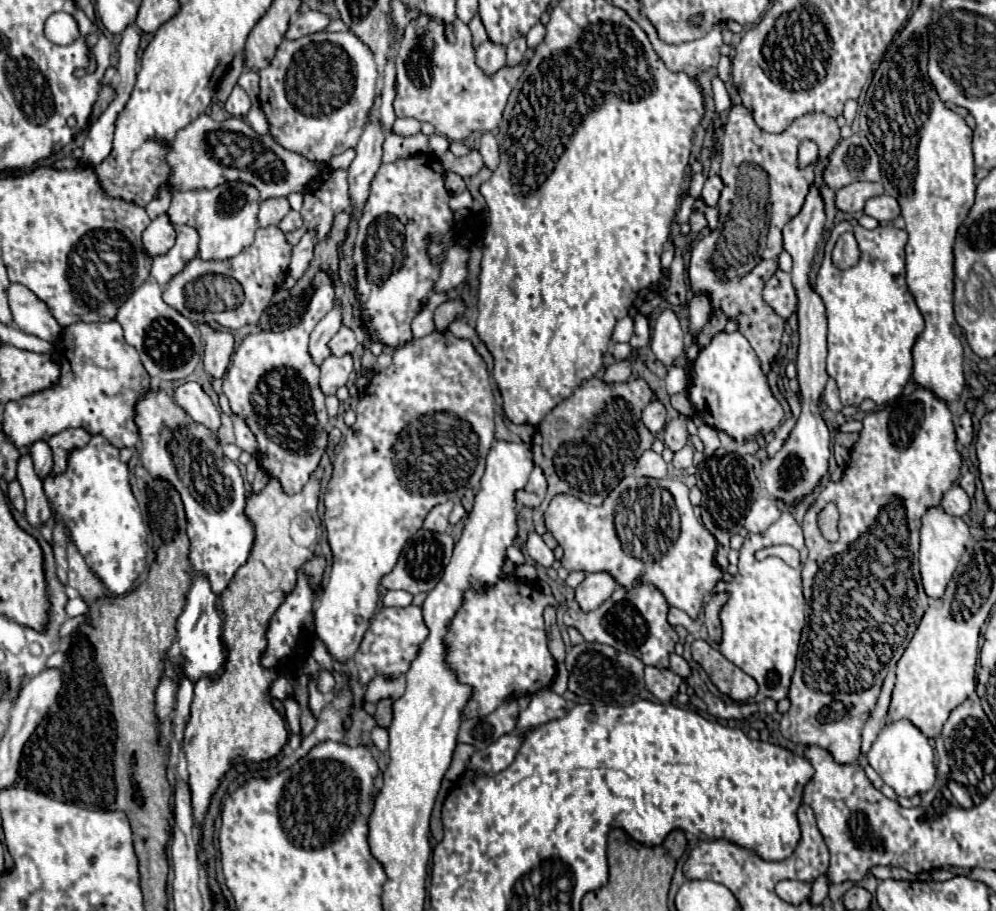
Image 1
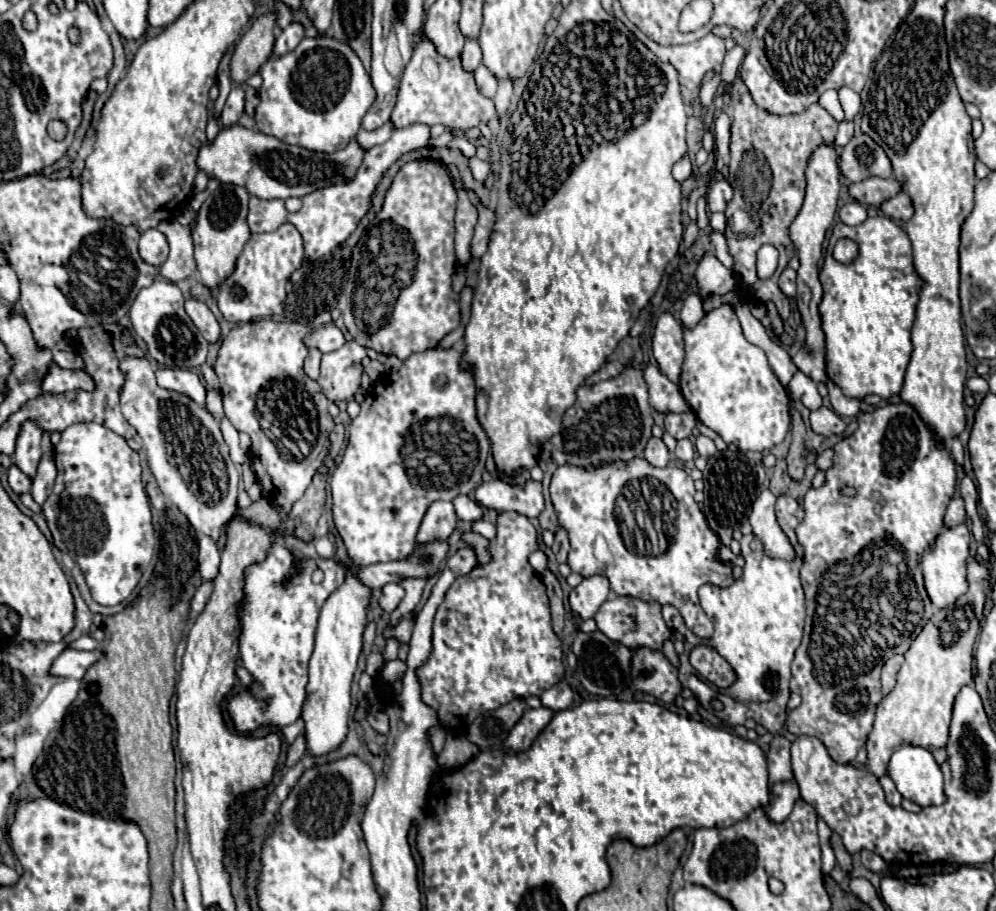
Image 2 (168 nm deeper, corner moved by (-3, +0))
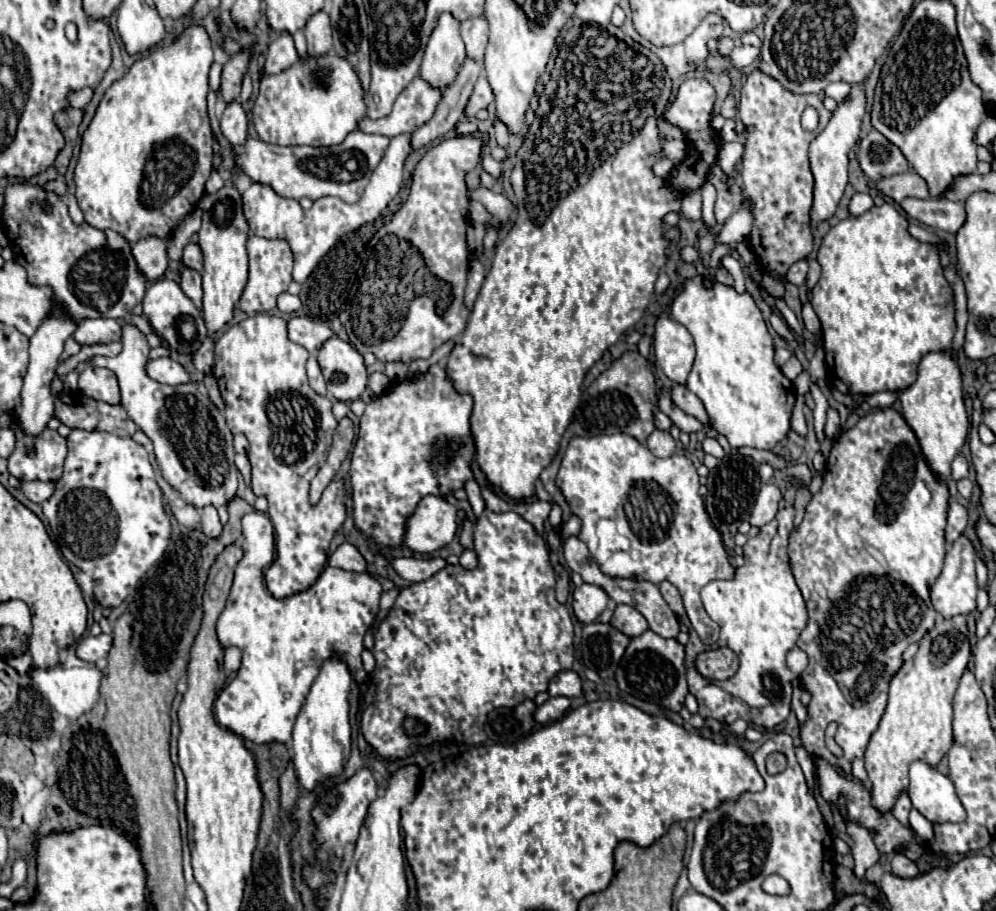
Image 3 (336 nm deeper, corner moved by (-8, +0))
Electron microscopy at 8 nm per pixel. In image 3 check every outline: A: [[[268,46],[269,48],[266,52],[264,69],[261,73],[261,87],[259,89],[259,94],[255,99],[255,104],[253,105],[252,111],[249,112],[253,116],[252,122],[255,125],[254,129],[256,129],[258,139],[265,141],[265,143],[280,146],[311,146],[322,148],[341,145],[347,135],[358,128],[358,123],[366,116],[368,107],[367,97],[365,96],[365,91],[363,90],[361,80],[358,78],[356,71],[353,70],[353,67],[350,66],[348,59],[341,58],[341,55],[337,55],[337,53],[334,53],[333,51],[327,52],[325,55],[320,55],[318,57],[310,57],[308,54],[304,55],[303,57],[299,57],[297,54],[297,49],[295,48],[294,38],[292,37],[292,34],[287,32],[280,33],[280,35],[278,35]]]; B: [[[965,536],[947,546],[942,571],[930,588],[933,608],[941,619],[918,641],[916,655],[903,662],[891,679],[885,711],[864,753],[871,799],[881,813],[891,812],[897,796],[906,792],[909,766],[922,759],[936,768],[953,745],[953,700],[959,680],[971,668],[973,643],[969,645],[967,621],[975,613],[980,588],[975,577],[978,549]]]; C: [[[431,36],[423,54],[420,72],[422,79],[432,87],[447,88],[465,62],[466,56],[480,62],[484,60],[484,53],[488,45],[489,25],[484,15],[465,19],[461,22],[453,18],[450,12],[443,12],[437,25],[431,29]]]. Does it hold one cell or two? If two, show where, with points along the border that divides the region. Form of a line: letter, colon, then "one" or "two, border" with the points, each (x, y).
A: two, border (300, 57), (290, 66), (278, 72), (262, 75)
B: two, border (969, 617), (960, 613), (949, 618), (941, 618)
C: two, border (460, 22), (460, 37), (464, 43), (466, 55)

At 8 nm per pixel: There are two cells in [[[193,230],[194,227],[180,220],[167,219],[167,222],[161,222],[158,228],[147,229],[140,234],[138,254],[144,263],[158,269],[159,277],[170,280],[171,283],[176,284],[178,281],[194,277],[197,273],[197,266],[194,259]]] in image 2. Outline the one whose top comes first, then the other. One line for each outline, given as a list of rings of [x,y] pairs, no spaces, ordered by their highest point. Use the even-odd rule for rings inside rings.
[[[174,218],[161,222],[157,229],[164,234],[169,247],[168,258],[158,268],[159,277],[174,284],[194,277],[197,273],[192,239],[194,227]]]
[[[157,228],[147,229],[140,234],[138,254],[144,263],[158,269],[169,255],[169,247],[164,234],[160,233]]]

